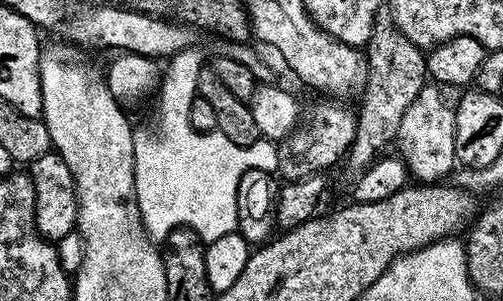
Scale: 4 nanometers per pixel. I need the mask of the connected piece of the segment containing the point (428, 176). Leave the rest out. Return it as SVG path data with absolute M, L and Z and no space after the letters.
M428 86L421 90L417 102L409 106L409 114L405 114L405 122L401 122L401 130L397 141L397 148L400 148L401 159L407 165L407 170L416 181L422 182L427 186L435 186L450 174L454 168L457 168L459 155L457 154L457 118L456 109L447 105L447 100L439 92L440 89L435 86Z

